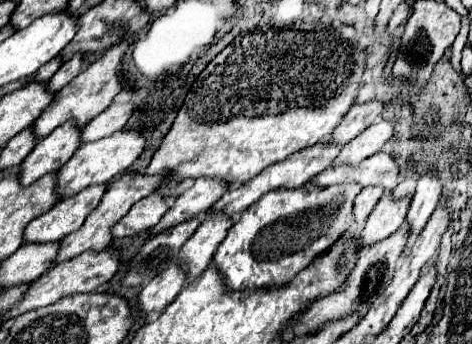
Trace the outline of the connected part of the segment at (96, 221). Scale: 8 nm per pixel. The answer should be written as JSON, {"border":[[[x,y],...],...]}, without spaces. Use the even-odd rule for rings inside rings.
{"border":[[[139,172],[119,176],[119,178],[109,186],[109,190],[107,190],[105,196],[101,198],[99,206],[87,216],[87,220],[85,220],[85,224],[81,226],[81,230],[77,230],[77,232],[65,236],[63,240],[59,240],[59,250],[57,250],[55,264],[65,262],[65,260],[69,260],[69,258],[75,258],[75,256],[79,256],[81,252],[101,252],[101,250],[105,250],[105,248],[109,246],[109,242],[111,242],[111,226],[113,226],[115,222],[119,222],[121,216],[125,216],[125,214],[129,212],[129,208],[131,208],[137,200],[141,200],[141,198],[153,194],[153,190],[159,186],[159,182],[161,182],[159,176],[145,176],[145,174],[139,174]]]}

